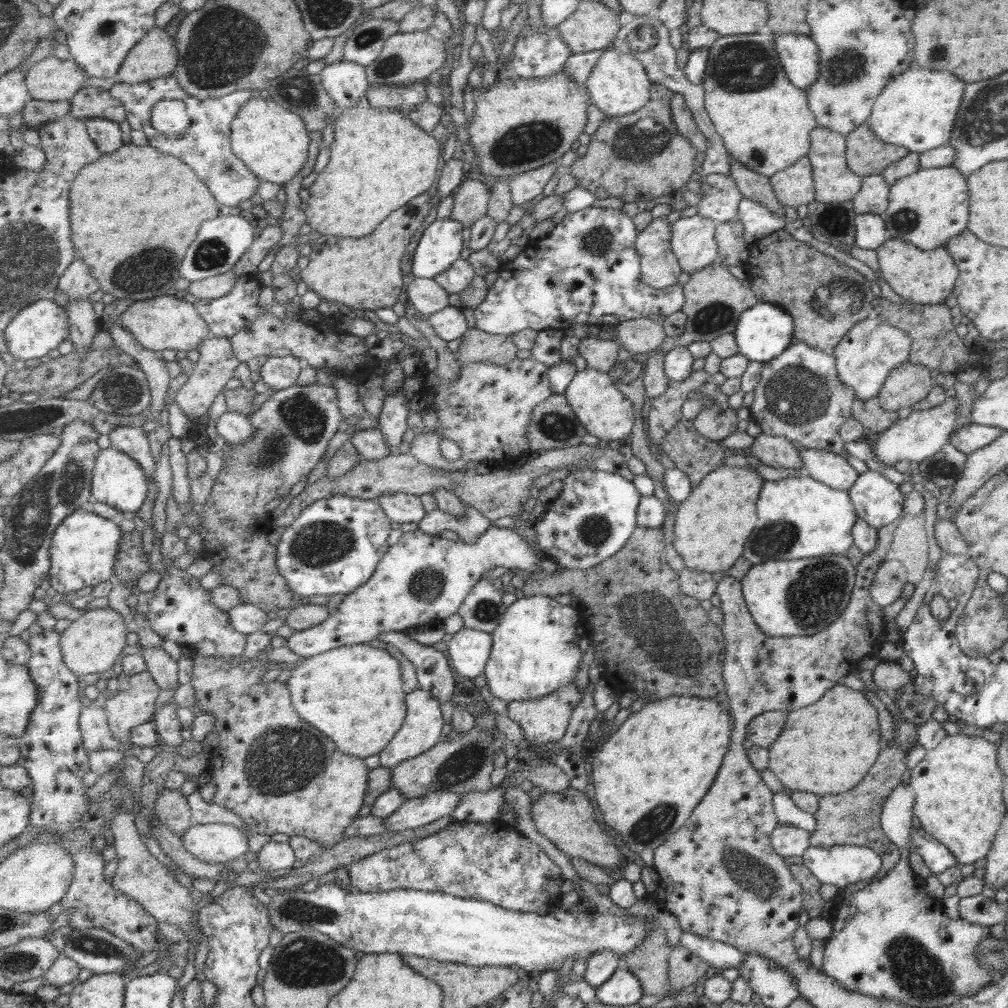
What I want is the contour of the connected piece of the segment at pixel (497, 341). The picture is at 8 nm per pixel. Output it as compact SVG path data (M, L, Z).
M476 326L463 336L457 359L462 366L472 362L506 365L517 359L520 349L511 335L492 334Z

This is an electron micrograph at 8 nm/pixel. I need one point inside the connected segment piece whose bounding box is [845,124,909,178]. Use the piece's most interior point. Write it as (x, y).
(866, 155)

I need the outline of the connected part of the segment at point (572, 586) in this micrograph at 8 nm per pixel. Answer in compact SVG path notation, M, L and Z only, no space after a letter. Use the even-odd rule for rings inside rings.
M639 526L636 529L635 535L631 538L631 542L619 552L618 555L613 556L611 559L605 560L598 567L592 569L565 569L565 571L556 571L555 573L540 570L535 573L531 573L526 578L526 583L520 595L530 596L551 596L556 598L560 594L575 595L583 601L583 608L580 610L584 612L584 620L594 626L593 634L598 638L600 644L604 646L598 646L598 658L602 661L602 656L606 656L606 652L610 656L610 662L604 662L607 667L606 677L610 679L611 685L616 687L621 693L624 690L628 690L632 693L638 694L642 700L656 701L666 699L672 696L692 696L702 699L712 698L712 700L723 701L726 703L727 698L727 686L723 678L723 664L722 660L719 660L719 655L722 654L722 648L724 648L724 635L722 635L721 628L716 626L710 621L709 614L706 614L705 610L700 610L699 604L696 604L696 598L688 596L682 589L682 576L680 571L676 571L676 564L672 564L672 556L668 556L668 536L664 536L664 530L660 528L648 528Z

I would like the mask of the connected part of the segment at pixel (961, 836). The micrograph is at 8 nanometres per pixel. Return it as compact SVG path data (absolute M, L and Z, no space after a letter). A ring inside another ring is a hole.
M947 734L934 750L926 752L926 757L914 768L906 770L905 783L914 791L913 815L928 834L950 850L959 864L974 864L987 856L994 834L1004 818L1006 806L1002 802L1003 774L998 765L998 750L998 743L983 737Z

